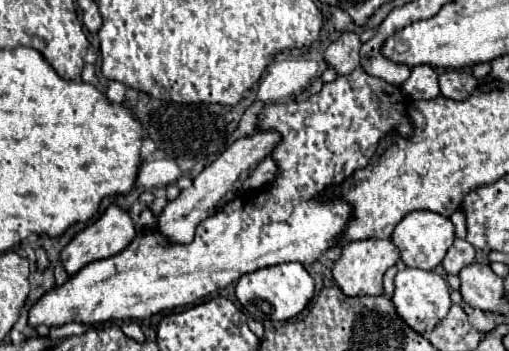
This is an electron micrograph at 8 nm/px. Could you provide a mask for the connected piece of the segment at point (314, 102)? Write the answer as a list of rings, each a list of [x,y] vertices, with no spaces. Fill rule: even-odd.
[[[361,67],[353,73],[337,77],[333,83],[325,83],[317,95],[305,101],[289,103],[267,103],[263,105],[255,131],[277,131],[281,141],[271,151],[271,159],[277,165],[277,175],[269,187],[257,193],[241,195],[227,203],[219,213],[207,217],[197,225],[195,239],[191,243],[171,243],[163,233],[139,233],[127,249],[121,253],[93,261],[85,265],[77,275],[69,277],[65,285],[45,293],[29,311],[29,323],[33,327],[51,327],[63,323],[83,323],[95,325],[111,319],[147,319],[161,311],[171,311],[175,307],[191,305],[209,297],[215,291],[225,289],[229,283],[237,281],[245,273],[253,273],[263,267],[297,261],[301,265],[313,265],[319,257],[339,243],[347,223],[351,221],[353,207],[343,199],[323,197],[325,189],[335,187],[349,179],[359,167],[367,167],[373,159],[379,139],[397,133],[409,139],[413,135],[411,119],[407,119],[407,99],[397,85],[389,85],[379,77],[367,75]]]

